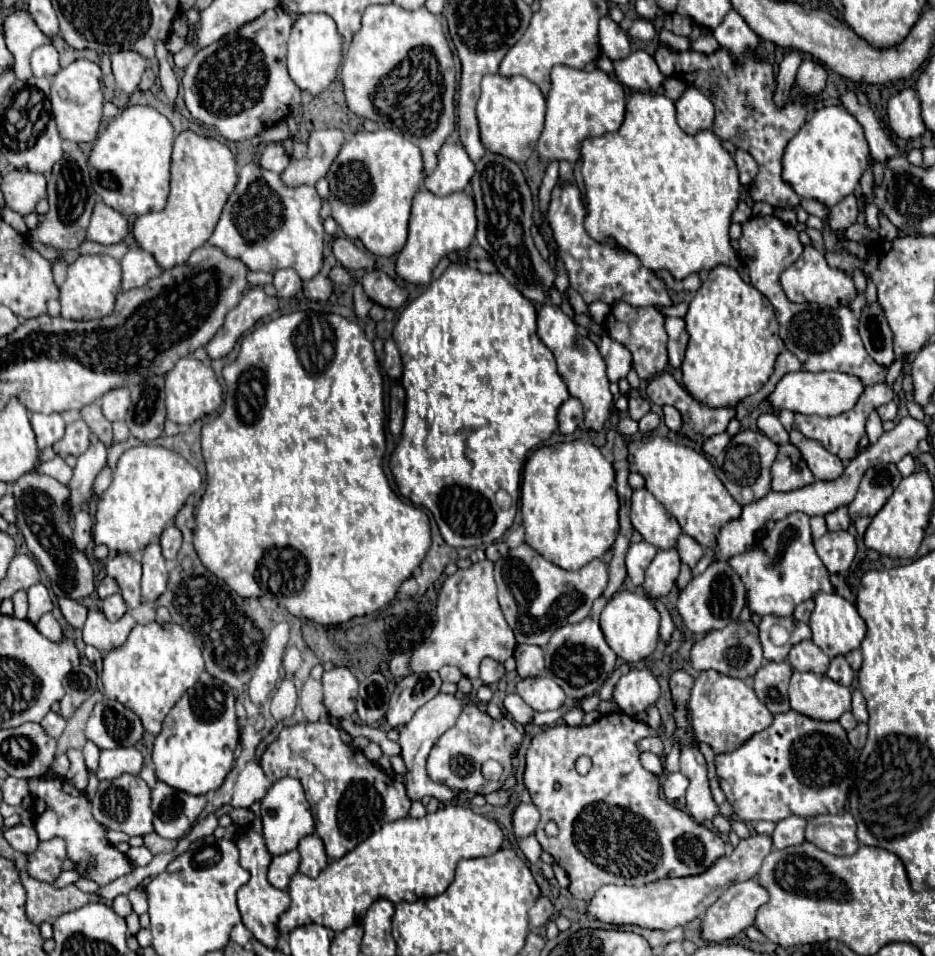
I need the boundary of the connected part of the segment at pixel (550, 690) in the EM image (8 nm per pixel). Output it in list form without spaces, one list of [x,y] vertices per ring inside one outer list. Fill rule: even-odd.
[[[530,677],[522,679],[516,685],[516,693],[534,709],[534,711],[552,711],[560,709],[566,701],[566,693],[558,683],[548,677]]]

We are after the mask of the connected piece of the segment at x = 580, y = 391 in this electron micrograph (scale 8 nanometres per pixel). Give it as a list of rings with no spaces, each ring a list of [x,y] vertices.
[[[544,305],[538,311],[538,337],[554,353],[554,359],[558,363],[558,375],[564,379],[568,393],[582,401],[584,415],[586,415],[586,419],[584,419],[586,427],[600,433],[610,415],[612,393],[608,389],[606,363],[604,363],[598,347],[588,337],[580,337],[576,333],[574,321],[566,313],[562,313],[560,307],[554,307],[554,305]]]

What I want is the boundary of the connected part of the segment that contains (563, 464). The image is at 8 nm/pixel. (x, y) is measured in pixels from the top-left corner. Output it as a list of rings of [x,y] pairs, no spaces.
[[[576,439],[536,449],[524,465],[520,501],[526,543],[562,569],[578,571],[614,545],[618,535],[614,469],[592,443]]]

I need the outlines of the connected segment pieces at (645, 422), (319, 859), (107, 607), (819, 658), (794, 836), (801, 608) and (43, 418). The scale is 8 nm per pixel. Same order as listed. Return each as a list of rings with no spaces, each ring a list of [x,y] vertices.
[[[650,411],[650,413],[644,415],[638,423],[640,423],[640,431],[642,431],[642,433],[652,433],[652,431],[660,425],[660,417]]]
[[[316,833],[306,835],[300,841],[298,853],[300,853],[300,873],[308,877],[318,877],[318,873],[328,865],[324,843]]]
[[[120,593],[102,599],[102,613],[106,615],[108,621],[118,621],[126,611],[128,611],[128,607],[126,607],[126,603],[124,603]]]
[[[802,641],[798,645],[794,645],[790,649],[788,655],[788,663],[792,665],[792,669],[796,671],[812,671],[812,673],[820,673],[824,675],[828,671],[830,659],[828,655],[824,655],[824,651],[820,647],[816,647],[812,641]]]
[[[786,817],[782,819],[774,833],[772,833],[772,841],[774,841],[774,849],[784,849],[790,845],[798,845],[804,841],[804,831],[806,831],[806,819],[802,817]]]
[[[812,599],[800,603],[800,605],[796,607],[796,611],[794,611],[794,619],[808,623],[808,619],[810,619],[810,615],[812,615],[812,609],[814,609],[814,601],[812,601]]]
[[[32,413],[30,423],[32,423],[32,429],[36,433],[38,449],[52,447],[64,435],[64,419],[60,413],[50,413],[50,415]]]

